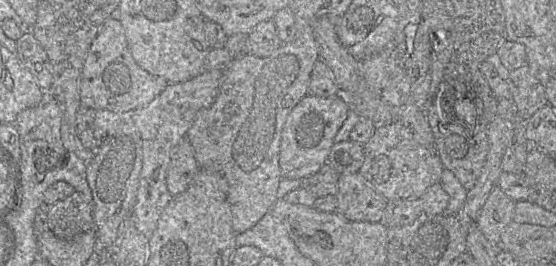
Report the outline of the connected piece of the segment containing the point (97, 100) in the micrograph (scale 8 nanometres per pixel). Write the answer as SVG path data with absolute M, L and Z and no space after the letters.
M107 18L92 41L81 69L81 104L94 110L108 109L120 115L128 115L130 111L148 105L168 84L166 79L150 74L135 62L120 20Z

